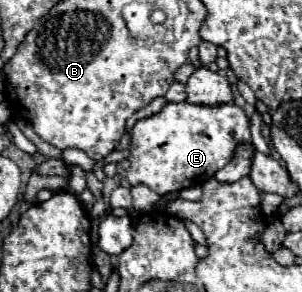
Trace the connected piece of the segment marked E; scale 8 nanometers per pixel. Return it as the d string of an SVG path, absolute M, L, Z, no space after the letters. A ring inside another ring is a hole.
M167 103L157 115L137 121L131 135L131 167L127 179L131 185L143 183L151 187L161 197L185 187L203 185L231 161L237 143L251 141L249 119L235 103L215 107Z

